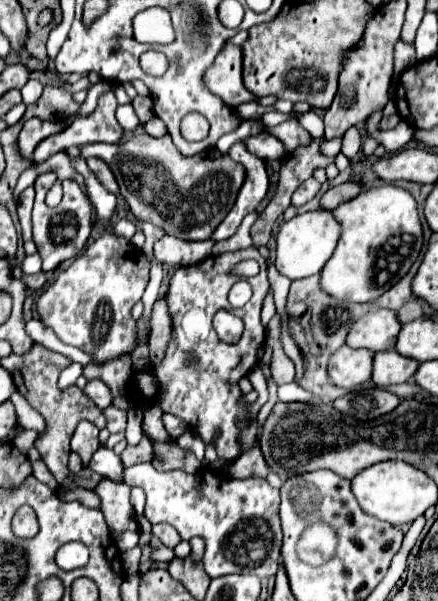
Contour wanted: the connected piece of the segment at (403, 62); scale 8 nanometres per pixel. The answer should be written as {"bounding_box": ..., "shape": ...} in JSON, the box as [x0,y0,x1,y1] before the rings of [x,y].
{"bounding_box":[395,40,417,80],"shape":[[[399,40],[397,44],[395,44],[395,80],[397,80],[397,76],[405,70],[405,68],[409,68],[409,66],[413,66],[417,62],[417,58],[415,58],[415,46],[413,44],[405,44],[403,40]]]}

